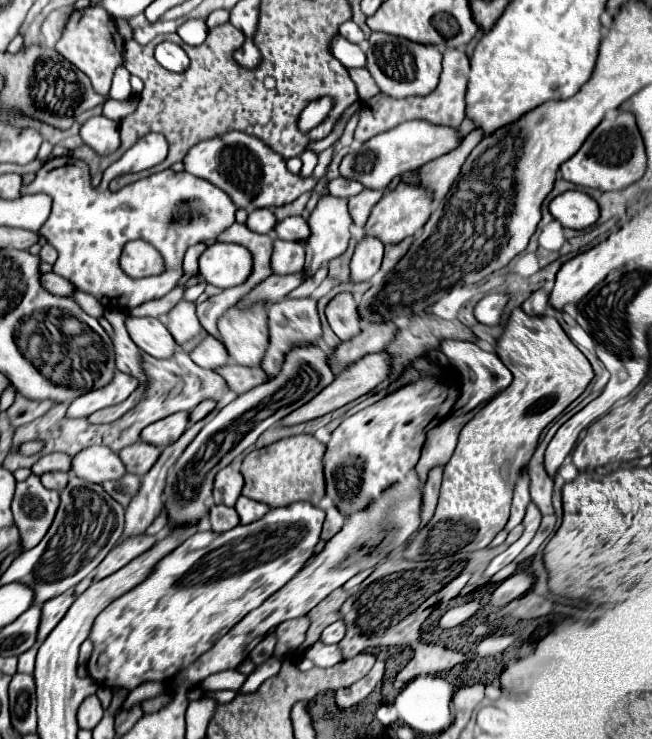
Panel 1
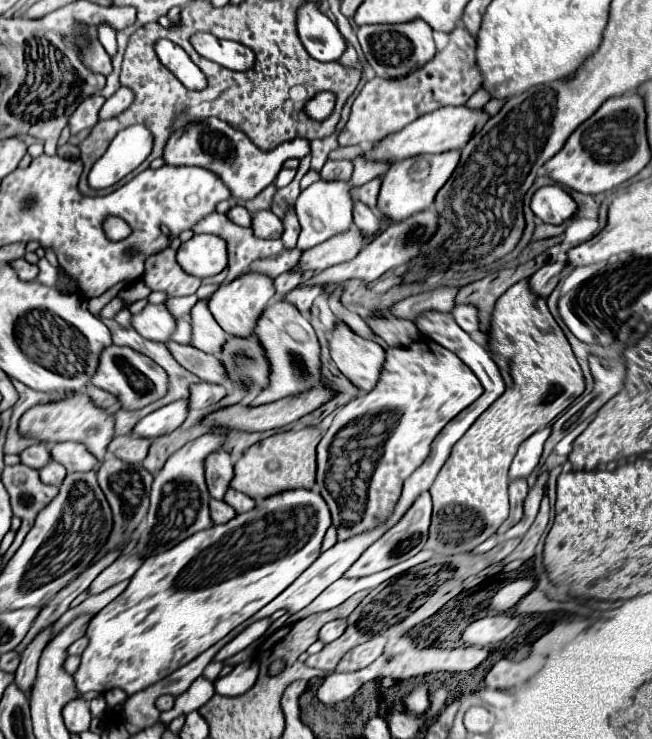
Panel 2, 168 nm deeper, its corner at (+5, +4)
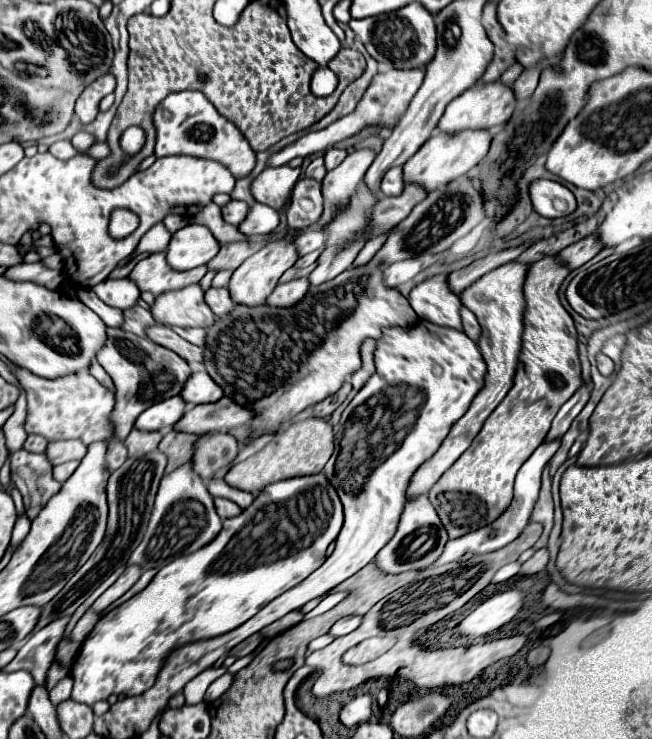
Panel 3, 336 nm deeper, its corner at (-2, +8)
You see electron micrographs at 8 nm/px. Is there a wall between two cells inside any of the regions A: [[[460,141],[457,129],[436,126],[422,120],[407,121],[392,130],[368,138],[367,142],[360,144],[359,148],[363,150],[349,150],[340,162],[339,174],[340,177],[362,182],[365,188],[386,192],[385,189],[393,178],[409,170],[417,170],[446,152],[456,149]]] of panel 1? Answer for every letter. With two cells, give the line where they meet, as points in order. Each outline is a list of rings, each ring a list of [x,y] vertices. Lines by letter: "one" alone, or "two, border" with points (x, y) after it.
A: one

